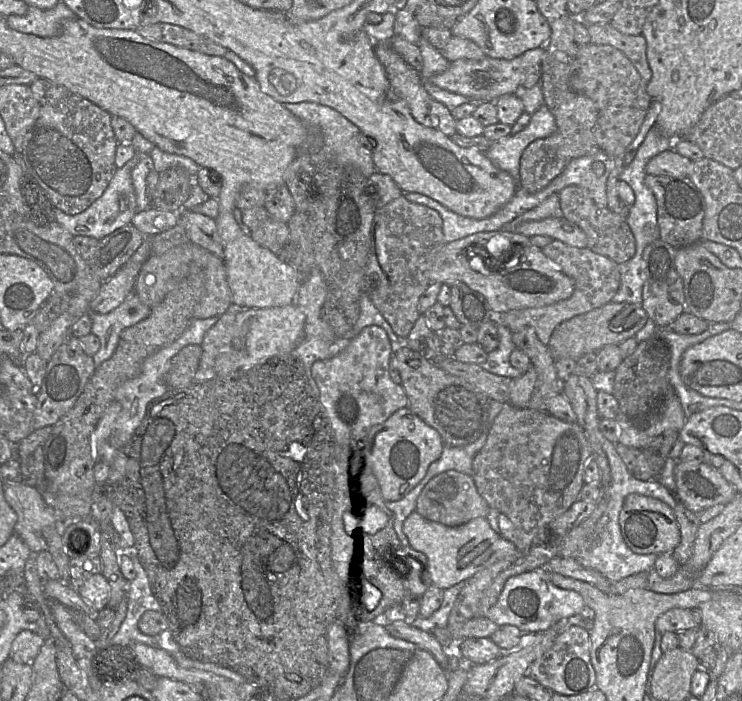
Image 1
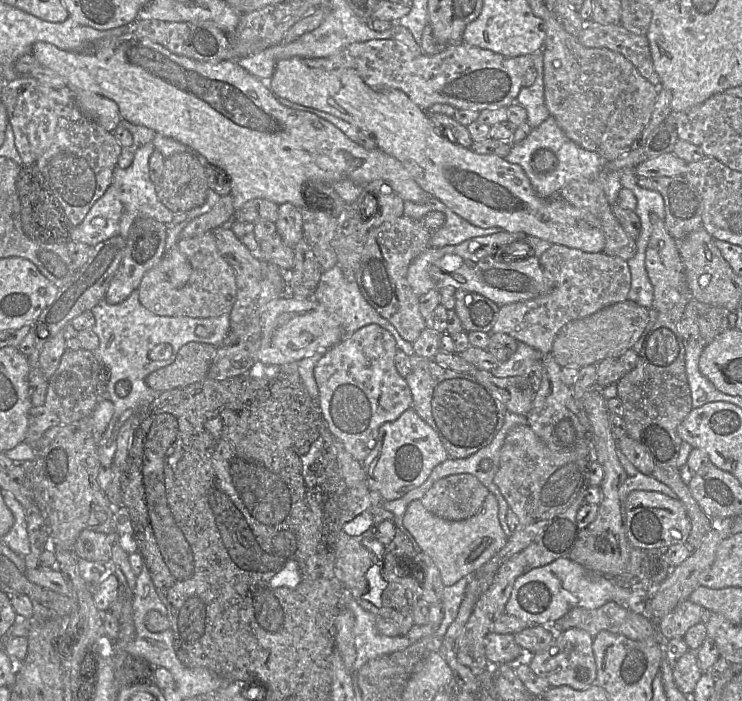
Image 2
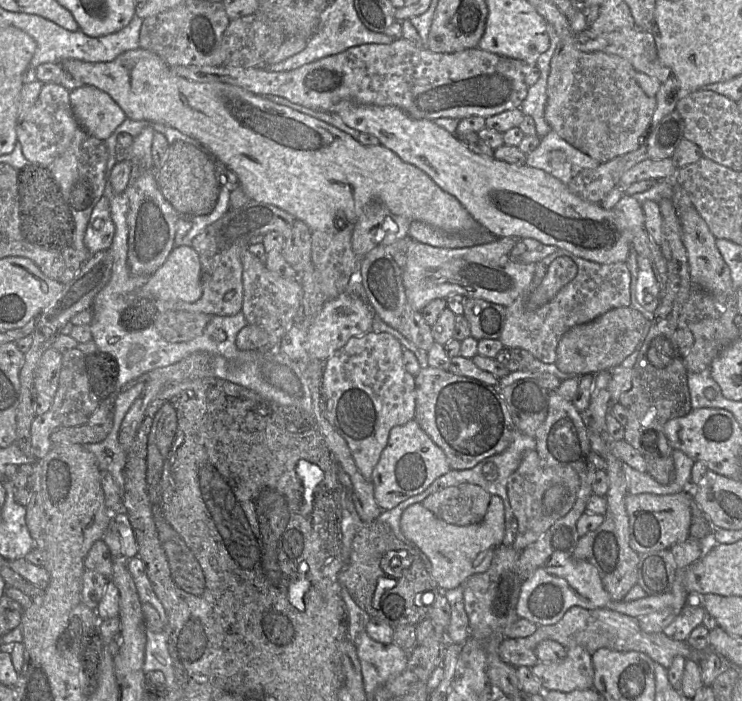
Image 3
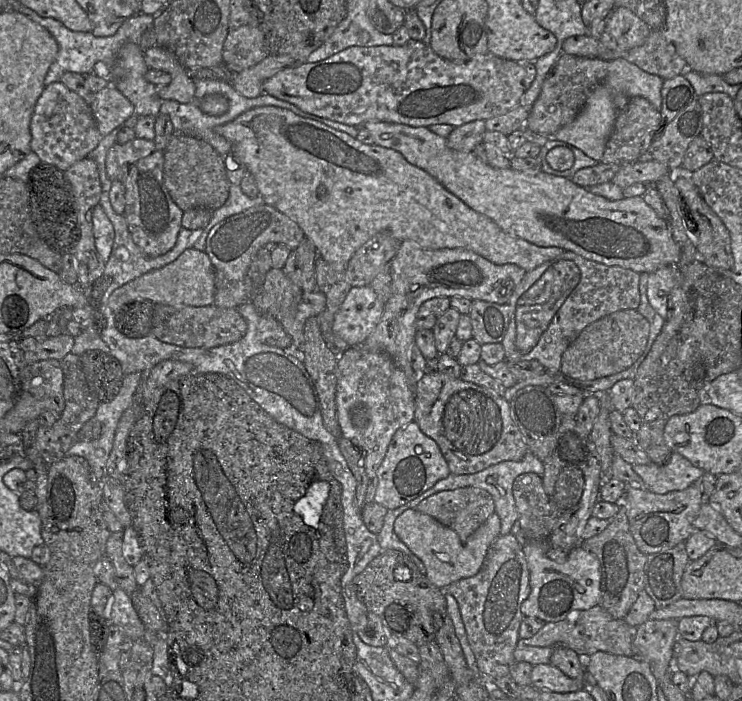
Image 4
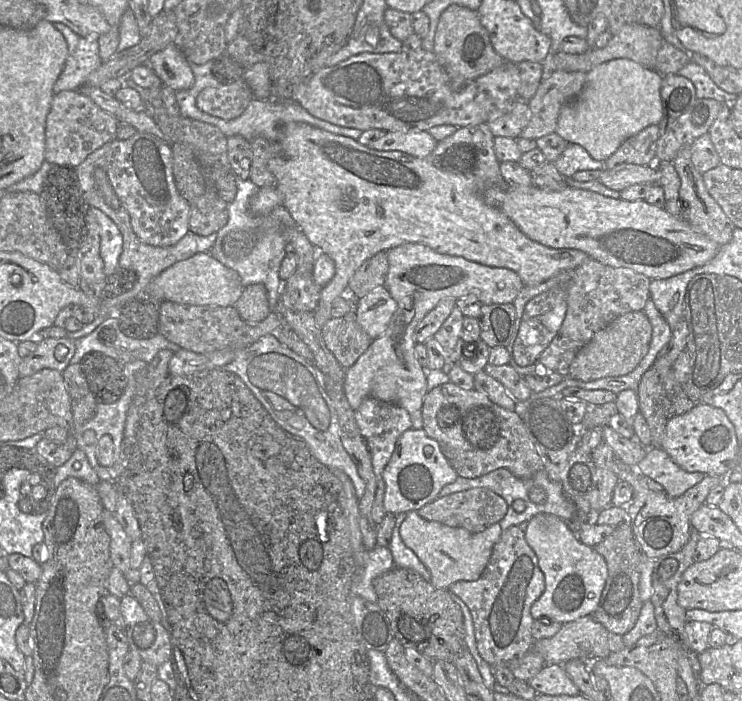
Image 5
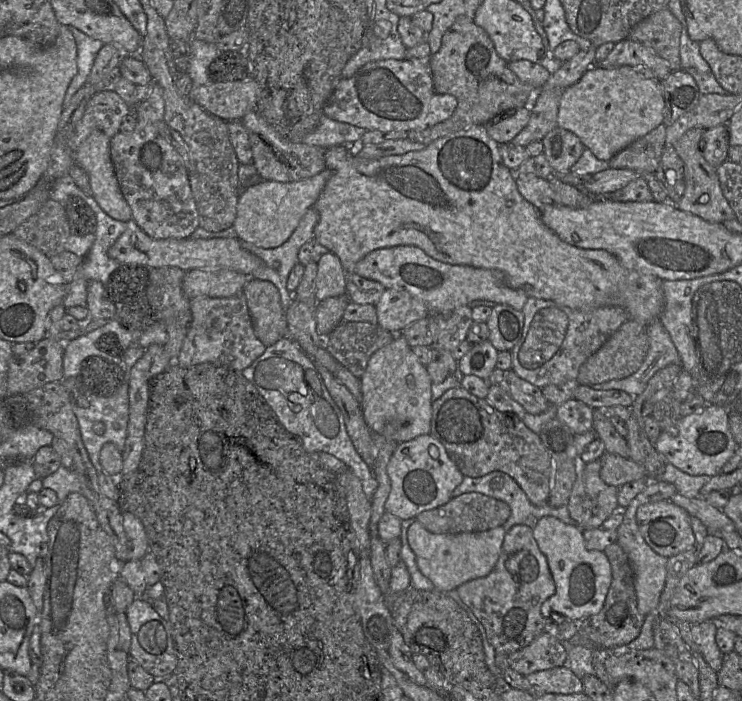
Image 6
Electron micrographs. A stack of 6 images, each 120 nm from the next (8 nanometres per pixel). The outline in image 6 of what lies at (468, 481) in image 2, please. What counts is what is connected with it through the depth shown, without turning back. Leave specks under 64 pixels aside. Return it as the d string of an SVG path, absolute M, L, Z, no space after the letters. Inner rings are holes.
M466 492L451 498L441 506L419 513L416 519L428 531L436 534L483 532L503 526L510 514L511 509L506 502L479 492Z

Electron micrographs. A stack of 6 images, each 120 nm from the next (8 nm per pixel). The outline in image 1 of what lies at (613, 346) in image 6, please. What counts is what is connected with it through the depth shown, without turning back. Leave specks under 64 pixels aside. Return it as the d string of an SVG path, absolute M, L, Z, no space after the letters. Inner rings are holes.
M610 302L561 323L553 331L547 347L556 360L568 358L576 361L583 355L597 352L607 345L620 345L623 341L635 336L647 321L648 315L641 306Z

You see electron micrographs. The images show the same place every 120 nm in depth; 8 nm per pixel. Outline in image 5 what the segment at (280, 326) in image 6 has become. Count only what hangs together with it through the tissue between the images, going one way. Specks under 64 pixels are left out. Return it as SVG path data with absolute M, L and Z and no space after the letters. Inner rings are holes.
M263 284L247 286L235 308L241 318L251 325L264 321L273 311L269 304L267 289Z

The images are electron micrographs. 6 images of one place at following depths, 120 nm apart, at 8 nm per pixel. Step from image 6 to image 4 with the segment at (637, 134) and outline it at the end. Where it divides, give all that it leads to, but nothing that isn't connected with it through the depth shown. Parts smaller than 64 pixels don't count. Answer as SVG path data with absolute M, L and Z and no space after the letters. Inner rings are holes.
M618 58L618 59L614 59L614 60L611 60L609 61L608 63L608 69L607 69L607 73L606 73L606 76L605 78L603 79L603 81L601 83L599 83L595 89L591 92L591 94L589 95L589 97L587 98L586 102L585 102L585 105L584 107L582 108L582 110L579 112L579 114L577 115L577 117L575 118L575 120L573 122L571 122L570 124L562 127L561 129L559 129L553 136L547 136L547 137L553 137L553 139L555 140L559 140L559 141L562 141L562 142L565 142L567 144L570 144L574 147L576 147L577 149L581 150L584 154L586 154L588 157L594 159L595 161L597 161L598 163L600 162L603 154L604 154L604 151L605 151L605 147L606 147L606 143L607 143L607 140L609 139L612 131L613 131L613 128L614 128L614 124L615 124L615 120L617 118L617 115L619 113L619 111L621 109L623 109L627 102L629 101L629 99L633 98L633 97L642 97L642 98L645 98L647 99L657 110L660 111L661 109L661 101L662 101L662 97L661 97L661 88L662 88L662 85L663 85L663 82L664 82L664 79L662 79L661 77L659 77L658 75L654 75L654 74L649 74L645 71L643 71L642 69L640 69L638 66L636 66L635 64L633 63L630 63L622 58Z

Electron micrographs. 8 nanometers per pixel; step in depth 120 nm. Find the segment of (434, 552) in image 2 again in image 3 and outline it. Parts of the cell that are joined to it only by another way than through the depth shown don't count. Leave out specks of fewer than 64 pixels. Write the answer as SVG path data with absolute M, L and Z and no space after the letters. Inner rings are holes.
M491 495L482 521L458 526L438 518L422 503L413 503L402 512L400 529L427 557L429 573L437 588L448 590L462 585L471 575L484 572L489 568L493 553L502 544L505 533L504 507L497 495Z

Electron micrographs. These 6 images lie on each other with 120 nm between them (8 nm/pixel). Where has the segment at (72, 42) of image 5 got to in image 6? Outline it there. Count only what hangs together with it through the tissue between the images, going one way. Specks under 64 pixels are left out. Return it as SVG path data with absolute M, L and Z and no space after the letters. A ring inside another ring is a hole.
M69 26L68 30L72 33L77 47L78 71L66 91L63 102L64 108L69 105L73 95L87 82L98 52L104 45L102 41L92 39L75 27Z

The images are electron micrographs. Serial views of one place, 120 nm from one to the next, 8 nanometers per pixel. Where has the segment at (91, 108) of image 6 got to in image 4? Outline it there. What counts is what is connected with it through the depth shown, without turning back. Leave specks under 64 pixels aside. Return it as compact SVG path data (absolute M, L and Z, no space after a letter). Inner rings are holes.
M61 81L45 85L30 122L31 150L40 160L66 171L79 160L89 157L104 136L97 128L90 105Z

